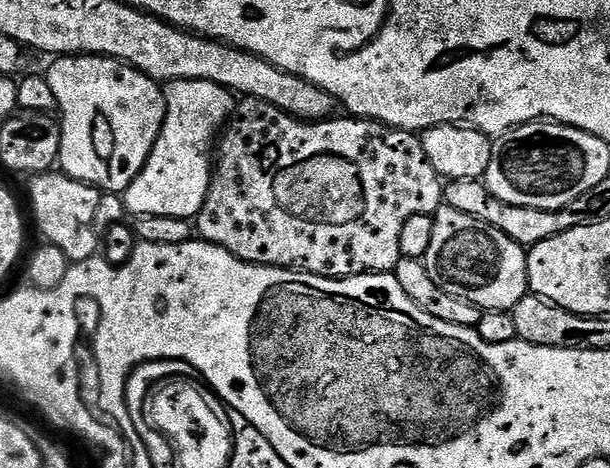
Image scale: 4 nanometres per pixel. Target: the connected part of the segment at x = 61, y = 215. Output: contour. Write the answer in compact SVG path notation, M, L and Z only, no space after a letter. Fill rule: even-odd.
M53 169L37 175L31 180L28 195L32 198L32 215L36 218L36 227L45 235L53 247L62 249L62 253L72 263L81 263L97 254L98 236L92 231L94 217L102 202L102 193L97 187L71 179L70 176Z

